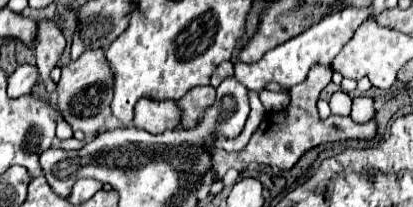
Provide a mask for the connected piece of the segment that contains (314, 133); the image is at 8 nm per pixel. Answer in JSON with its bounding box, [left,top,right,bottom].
[203,66,377,184]

